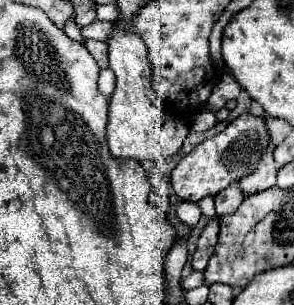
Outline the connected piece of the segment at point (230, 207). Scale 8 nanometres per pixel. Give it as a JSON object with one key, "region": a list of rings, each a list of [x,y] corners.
{"region":[[[231,183],[231,187],[227,187],[227,191],[219,191],[219,195],[215,195],[217,215],[221,217],[223,213],[233,213],[241,205],[243,199],[245,199],[245,191],[241,189],[241,185]]]}

